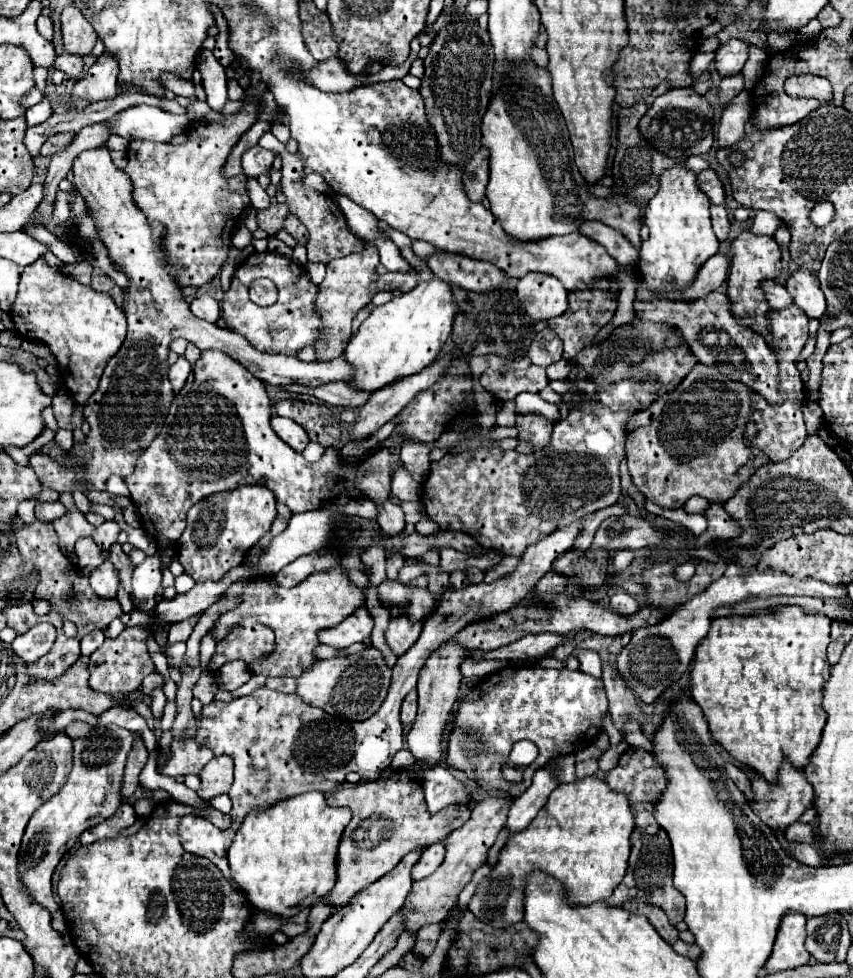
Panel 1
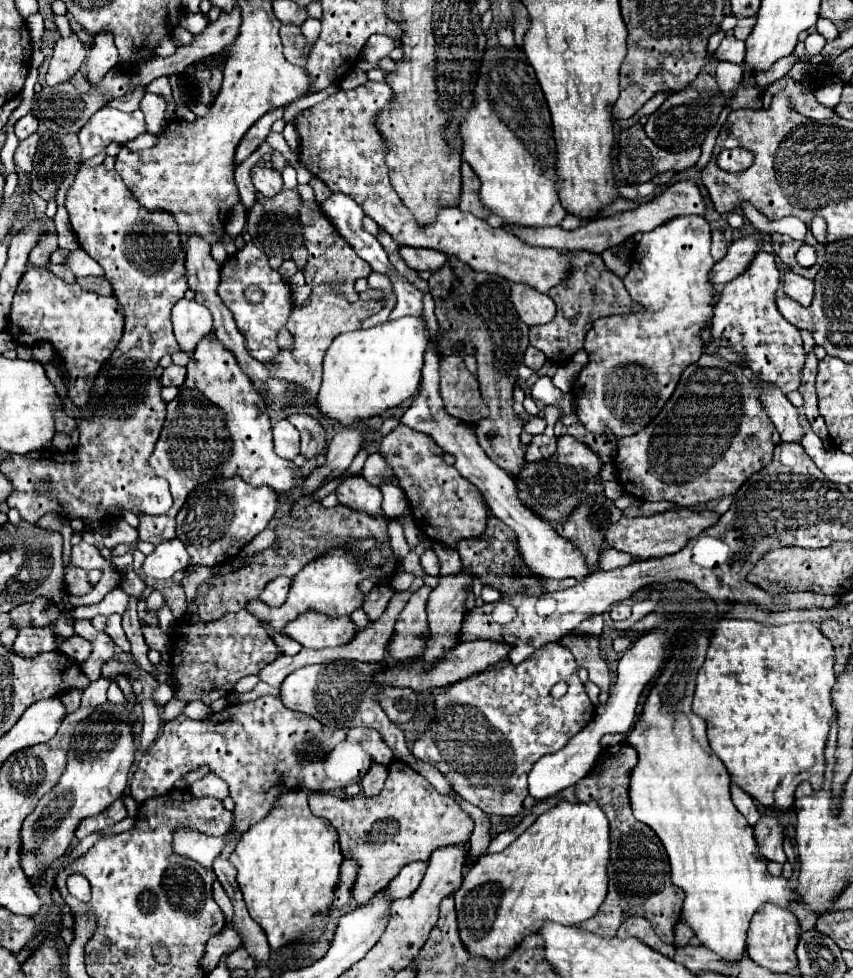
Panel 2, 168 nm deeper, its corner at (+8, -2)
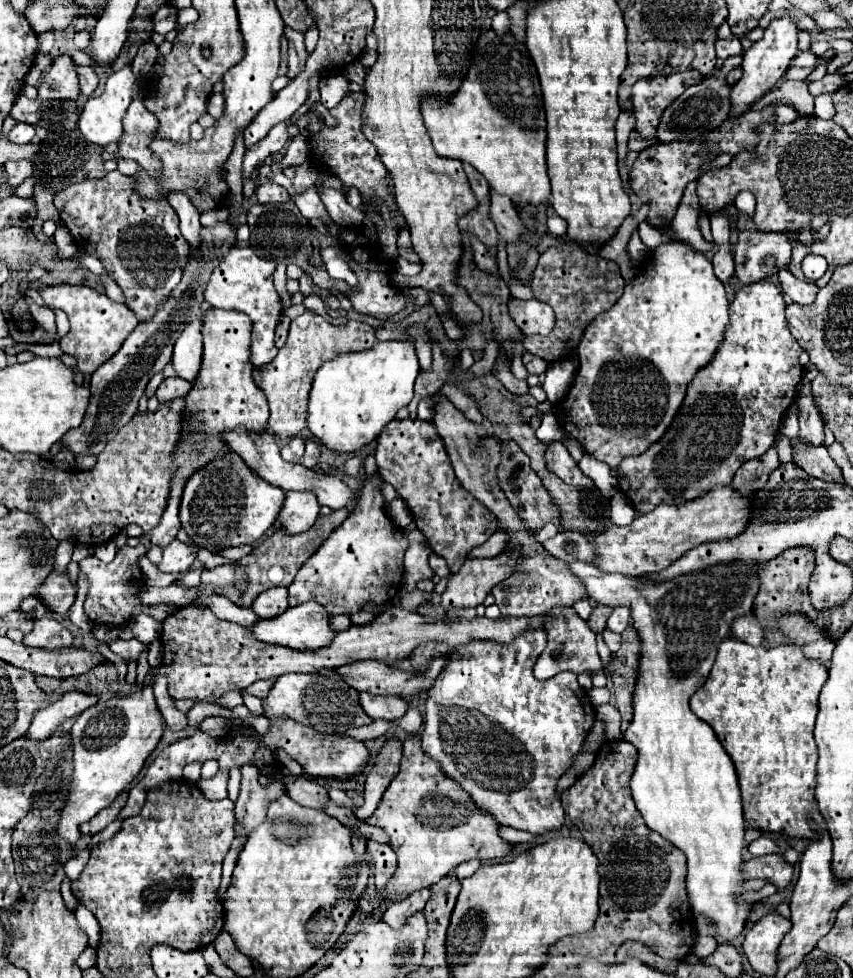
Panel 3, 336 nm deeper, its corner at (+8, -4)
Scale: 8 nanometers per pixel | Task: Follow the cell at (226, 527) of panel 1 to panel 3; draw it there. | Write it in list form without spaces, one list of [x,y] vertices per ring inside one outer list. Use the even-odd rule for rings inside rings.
[[[226,454],[224,458],[208,462],[188,478],[184,490],[180,502],[182,528],[192,542],[210,552],[228,546],[256,544],[272,528],[284,502],[284,492],[256,476],[238,454]]]

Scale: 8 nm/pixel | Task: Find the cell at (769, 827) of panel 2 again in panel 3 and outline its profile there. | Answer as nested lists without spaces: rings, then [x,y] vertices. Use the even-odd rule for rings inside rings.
[[[780,854],[758,856],[758,858],[748,860],[742,866],[742,876],[746,880],[760,878],[760,880],[766,880],[766,882],[774,884],[778,890],[784,890],[790,884],[792,874],[794,874],[794,868],[790,864],[786,864]]]

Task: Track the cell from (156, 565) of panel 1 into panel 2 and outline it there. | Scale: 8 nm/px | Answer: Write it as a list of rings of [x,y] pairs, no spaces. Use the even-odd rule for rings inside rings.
[[[174,538],[170,542],[158,544],[156,550],[146,556],[138,574],[142,578],[166,580],[166,578],[172,578],[174,572],[184,570],[188,566],[188,562],[190,562],[190,556],[188,556],[184,544]]]

